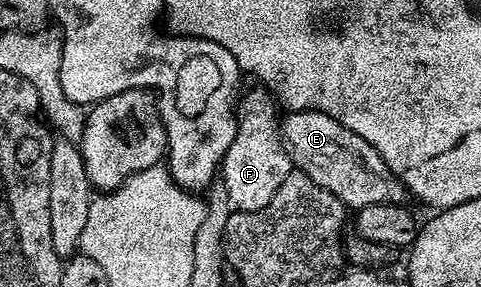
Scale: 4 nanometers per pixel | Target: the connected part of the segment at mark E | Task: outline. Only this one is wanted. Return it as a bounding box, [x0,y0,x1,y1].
[282,109,406,210]

